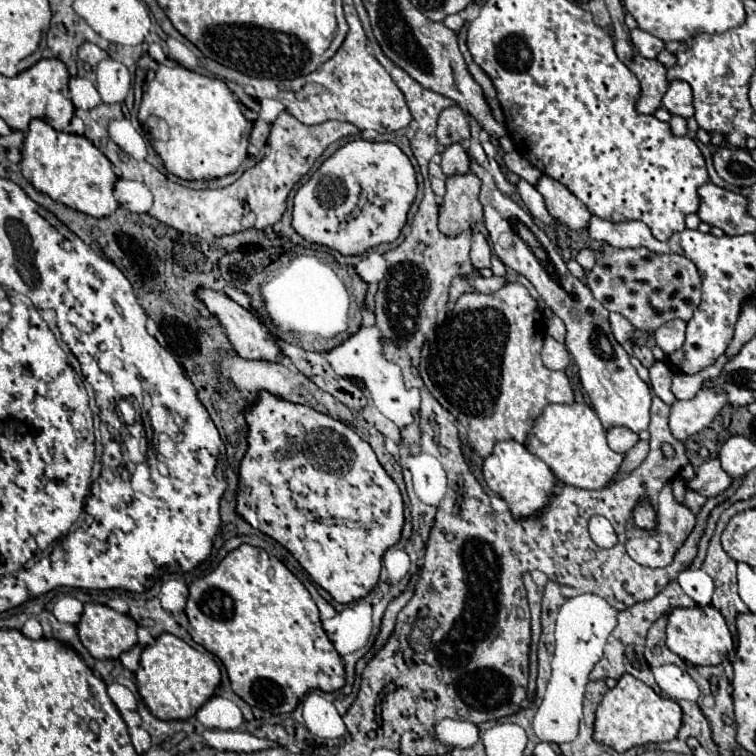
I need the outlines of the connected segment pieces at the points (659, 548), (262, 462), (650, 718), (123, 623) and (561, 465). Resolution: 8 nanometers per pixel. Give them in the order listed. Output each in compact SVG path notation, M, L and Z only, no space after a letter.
M668 483L668 485L662 489L660 499L658 499L658 529L656 529L656 533L654 533L654 535L644 533L644 535L640 535L640 537L628 539L628 541L626 541L626 551L628 551L628 555L630 555L636 563L640 563L640 565L646 565L646 567L666 567L666 565L672 561L676 549L682 545L682 541L684 541L684 539L690 535L690 531L694 529L694 523L696 523L694 513L688 509L686 503L678 503L678 501L674 499L674 495L672 495L672 491L670 491L670 483Z
M258 391L256 401L246 409L246 421L248 421L248 449L244 459L240 461L240 471L238 471L238 493L236 493L236 513L248 521L254 529L260 529L262 533L270 535L272 539L276 539L280 545L284 545L296 559L298 563L310 573L310 577L322 587L326 589L334 601L338 603L350 603L356 599L366 597L378 583L380 577L380 565L382 565L382 555L386 549L394 547L400 541L402 535L402 493L396 487L396 483L392 481L392 477L388 477L386 469L380 465L376 453L372 451L372 447L360 439L348 425L344 425L342 421L336 421L324 413L314 411L312 407L300 405L300 403L292 403L288 399L276 397L268 391Z
M626 673L620 677L616 687L602 697L598 705L594 721L594 739L616 749L618 753L624 753L636 745L672 741L678 735L680 725L682 709L674 699L656 695L652 687Z
M86 603L76 627L80 641L96 659L118 659L138 643L136 621L106 605Z
M586 403L548 405L534 423L534 429L528 437L528 451L540 457L552 469L558 481L580 489L604 489L614 483L626 457L608 447L600 419Z

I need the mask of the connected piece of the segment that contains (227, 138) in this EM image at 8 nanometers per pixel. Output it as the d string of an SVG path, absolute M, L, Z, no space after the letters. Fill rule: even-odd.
M160 65L158 67L154 81L148 83L148 87L144 91L138 121L150 141L160 141L160 143L150 143L150 145L162 157L168 173L182 177L182 179L222 177L222 175L234 173L240 167L240 163L248 157L248 141L242 141L242 133L248 126L248 121L240 113L240 103L234 99L228 85L222 79L206 77L206 75L194 73L194 71L188 71L180 65L176 65L176 67Z

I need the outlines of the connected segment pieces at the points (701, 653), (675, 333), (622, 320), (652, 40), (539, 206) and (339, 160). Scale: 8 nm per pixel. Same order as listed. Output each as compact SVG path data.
M712 605L672 609L668 617L666 645L670 651L674 651L678 657L682 657L686 663L692 663L692 665L718 665L734 647L732 633L728 631L722 613Z
M680 319L668 321L668 323L664 323L660 329L656 329L654 339L656 339L656 345L658 345L666 355L670 355L670 353L676 351L678 347L682 347L682 343L684 343L684 339L686 339L686 323L680 321Z
M610 313L610 325L618 343L626 343L634 337L634 331L636 331L634 325L620 313Z
M632 29L630 37L632 37L632 43L638 49L638 53L646 59L654 59L664 49L664 41L660 41L658 37L654 37L642 29Z
M520 179L516 189L518 189L522 201L526 203L526 207L530 209L530 213L532 213L536 219L540 219L542 223L556 223L556 221L550 217L546 205L544 205L544 199L542 199L542 195L534 189L534 185L530 185L526 179Z
M354 139L342 145L332 157L328 157L310 177L310 181L300 187L300 191L294 197L292 227L310 243L328 245L340 251L342 255L360 255L370 247L398 239L402 227L406 225L406 213L412 201L416 199L416 193L418 181L414 165L396 143Z

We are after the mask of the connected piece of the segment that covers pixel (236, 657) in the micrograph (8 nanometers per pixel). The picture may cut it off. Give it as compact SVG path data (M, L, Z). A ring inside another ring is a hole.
M240 545L230 551L212 573L192 581L184 611L192 625L192 629L188 629L192 639L224 663L234 693L252 707L276 715L292 713L306 691L334 693L346 683L342 659L336 649L332 649L332 641L328 641L328 635L322 629L318 607L308 589L284 563L258 547Z

